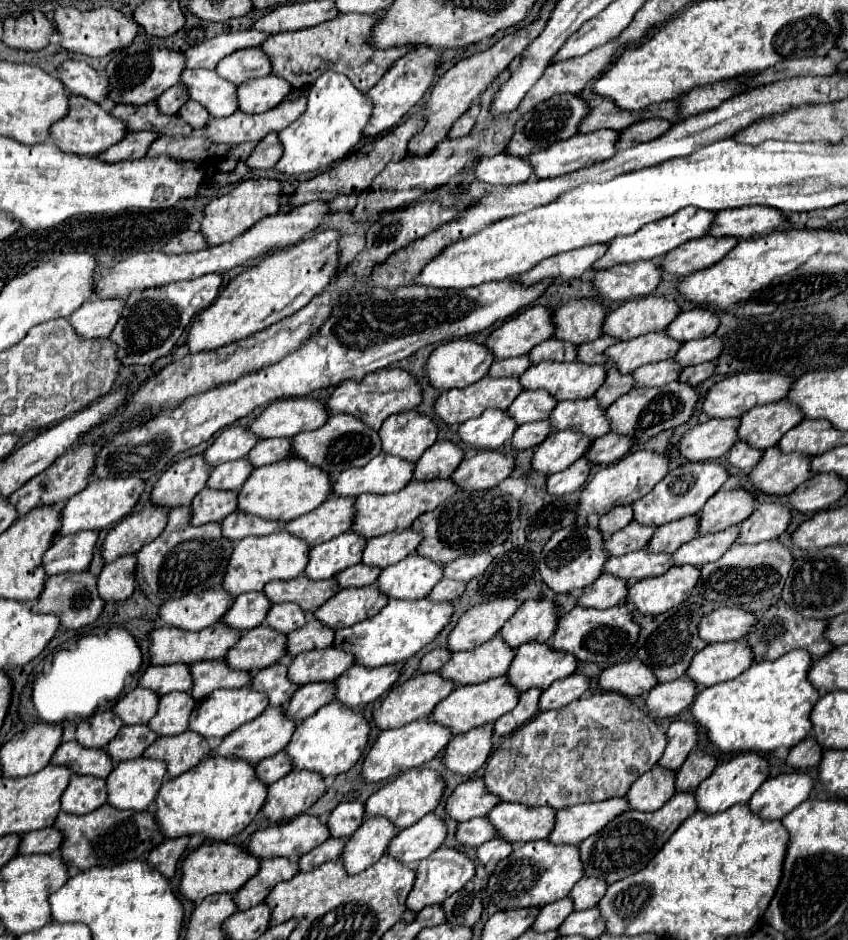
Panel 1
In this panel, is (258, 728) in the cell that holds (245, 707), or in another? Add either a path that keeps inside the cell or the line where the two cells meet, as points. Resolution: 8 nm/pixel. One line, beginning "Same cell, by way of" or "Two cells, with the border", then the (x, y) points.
Two cells, with the border (225, 737), (239, 729), (241, 725), (259, 717), (269, 706)

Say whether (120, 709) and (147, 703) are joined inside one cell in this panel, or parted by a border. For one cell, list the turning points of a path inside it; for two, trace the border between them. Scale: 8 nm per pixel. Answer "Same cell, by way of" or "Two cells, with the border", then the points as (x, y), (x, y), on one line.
Same cell, by way of (140, 701), (145, 696)

